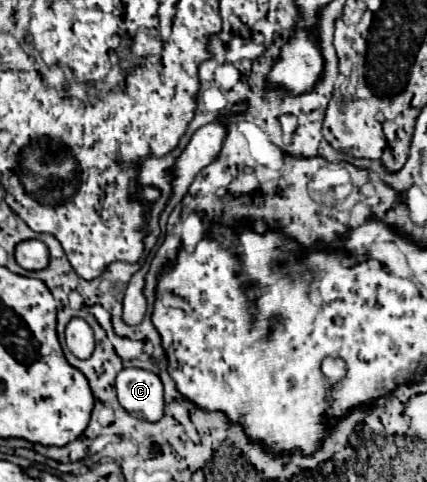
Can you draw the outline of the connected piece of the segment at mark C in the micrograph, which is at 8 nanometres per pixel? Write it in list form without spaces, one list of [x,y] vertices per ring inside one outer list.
[[[123,369],[117,375],[119,403],[137,419],[159,421],[163,417],[163,383],[147,369]]]

